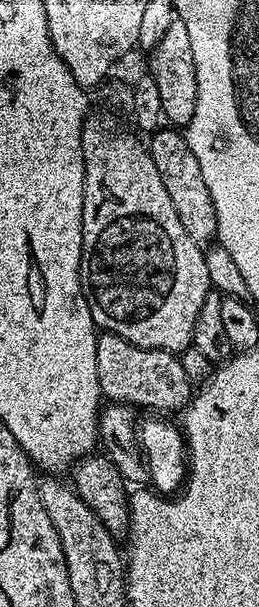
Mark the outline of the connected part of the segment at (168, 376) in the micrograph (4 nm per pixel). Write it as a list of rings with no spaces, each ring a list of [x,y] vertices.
[[[102,332],[98,336],[95,347],[95,368],[99,371],[102,398],[108,399],[110,402],[136,407],[138,410],[162,409],[160,411],[162,414],[169,415],[172,409],[184,410],[191,400],[191,382],[187,371],[183,371],[180,356],[168,353],[166,349],[144,349],[127,343],[127,339],[123,339],[119,335]]]

